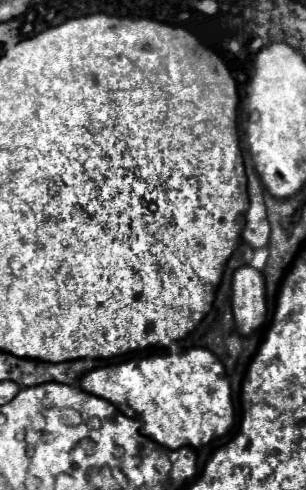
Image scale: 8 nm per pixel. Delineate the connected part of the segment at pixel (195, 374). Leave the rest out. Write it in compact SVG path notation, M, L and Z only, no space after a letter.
M191 348L178 354L150 355L144 359L130 359L126 363L116 363L84 373L80 377L80 389L102 397L116 405L126 417L142 421L144 435L166 449L180 447L200 447L212 437L222 437L234 423L234 407L230 401L230 383L224 377L225 369L218 357L206 348Z

